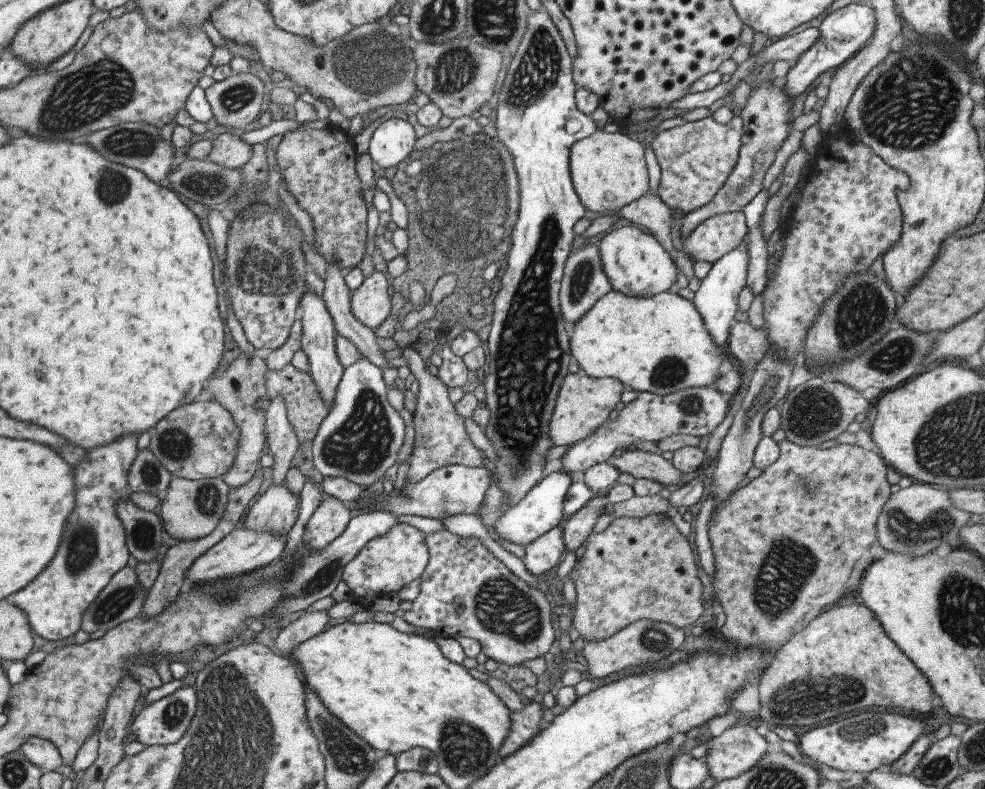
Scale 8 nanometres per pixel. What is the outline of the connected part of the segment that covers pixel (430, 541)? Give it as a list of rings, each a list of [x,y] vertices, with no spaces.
[[[447,530],[421,534],[427,548],[427,564],[419,576],[419,592],[410,602],[411,608],[402,614],[407,624],[432,631],[435,636],[466,637],[475,640],[481,652],[499,664],[519,666],[535,658],[543,658],[555,640],[556,625],[552,616],[554,607],[544,589],[533,588],[509,569],[481,544],[477,538],[461,538]]]

